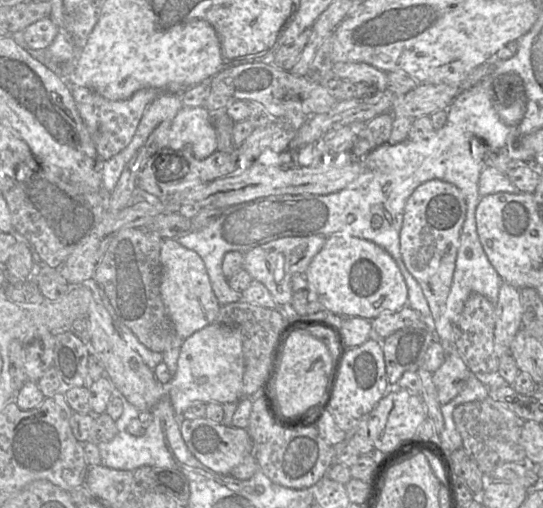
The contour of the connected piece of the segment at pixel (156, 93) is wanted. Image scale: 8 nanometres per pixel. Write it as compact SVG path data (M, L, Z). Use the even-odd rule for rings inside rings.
M69 80L67 82L79 114L90 133L97 154L104 161L119 154L129 145L148 105L166 92L166 89L143 88L127 99L109 100L81 84Z

